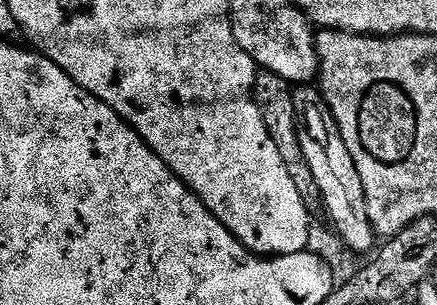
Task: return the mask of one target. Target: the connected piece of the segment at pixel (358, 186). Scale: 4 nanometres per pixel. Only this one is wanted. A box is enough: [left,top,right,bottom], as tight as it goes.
[294,86,376,253]

